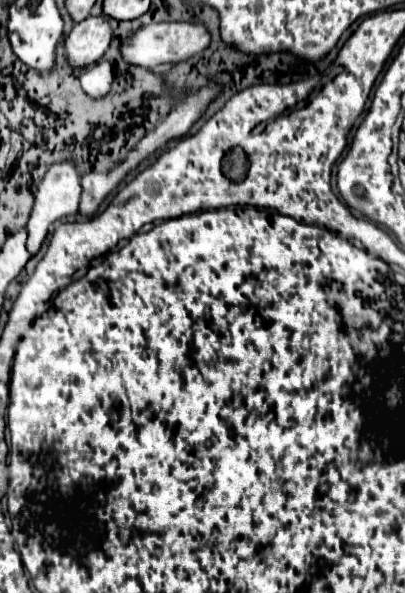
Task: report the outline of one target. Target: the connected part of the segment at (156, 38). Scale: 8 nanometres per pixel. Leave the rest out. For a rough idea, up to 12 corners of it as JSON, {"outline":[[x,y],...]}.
{"outline":[[202,22],[136,30],[122,48],[146,68],[178,64],[210,46]]}

